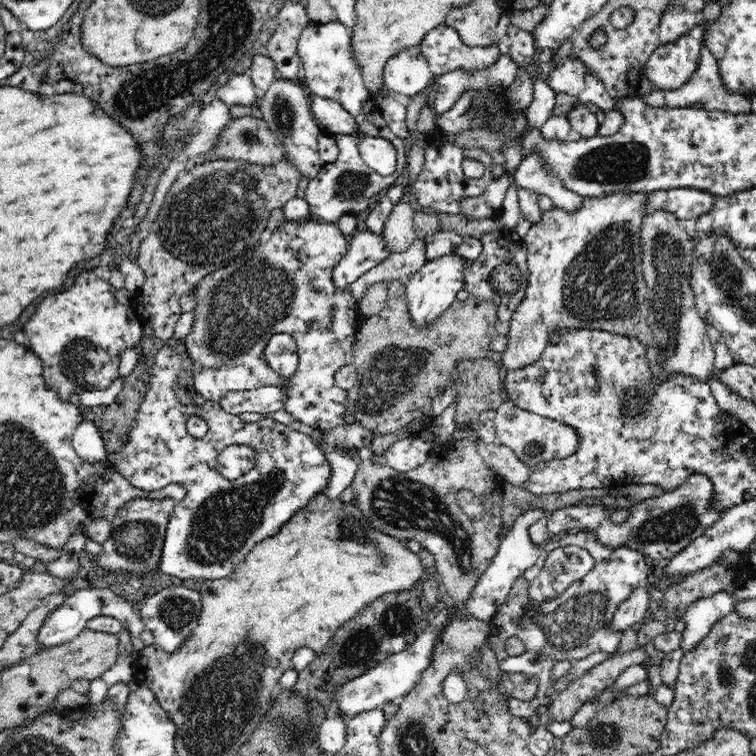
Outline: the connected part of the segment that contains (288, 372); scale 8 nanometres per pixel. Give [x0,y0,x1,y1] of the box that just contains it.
[264,335,299,380]

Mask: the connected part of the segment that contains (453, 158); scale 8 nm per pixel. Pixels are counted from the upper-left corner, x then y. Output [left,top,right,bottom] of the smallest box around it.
[412,127,492,215]

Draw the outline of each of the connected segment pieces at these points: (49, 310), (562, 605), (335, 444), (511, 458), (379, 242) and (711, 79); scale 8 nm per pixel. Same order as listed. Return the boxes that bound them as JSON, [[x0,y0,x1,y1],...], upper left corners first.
[[24,272,142,402],[488,531,650,718],[108,345,375,580],[478,443,530,487],[334,230,390,289],[641,37,752,113]]

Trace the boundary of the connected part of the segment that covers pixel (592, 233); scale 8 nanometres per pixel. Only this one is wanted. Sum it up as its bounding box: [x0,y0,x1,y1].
[501,193,653,371]

